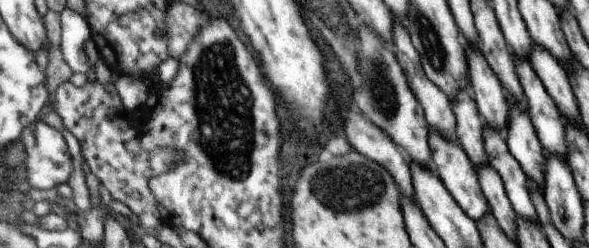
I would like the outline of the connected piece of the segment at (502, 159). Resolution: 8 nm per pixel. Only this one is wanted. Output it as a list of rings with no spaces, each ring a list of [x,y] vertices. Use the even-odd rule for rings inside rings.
[[[483,128],[483,149],[487,156],[487,163],[497,172],[505,196],[516,216],[537,224],[537,216],[527,188],[527,177],[521,172],[517,160],[507,150],[503,135],[504,132],[497,132],[493,128]]]

